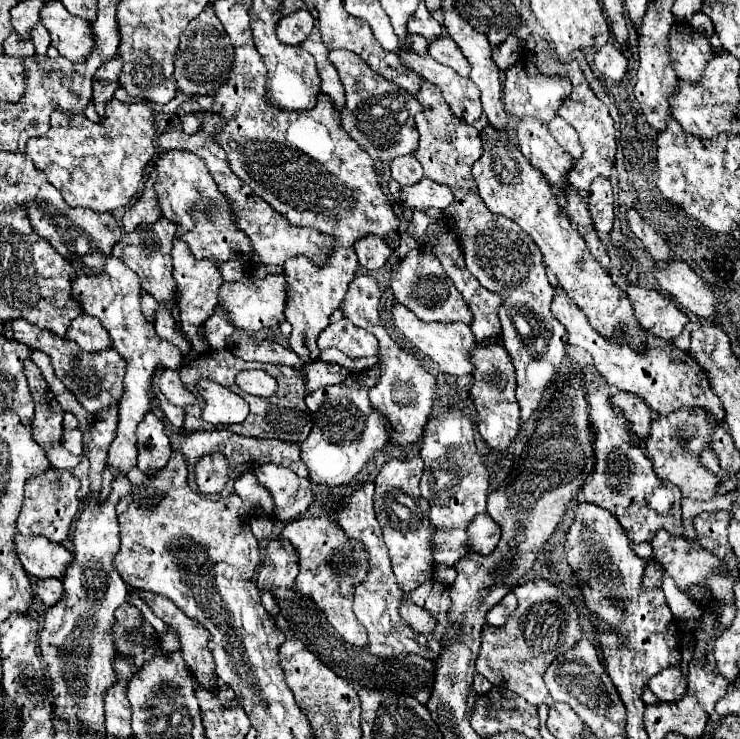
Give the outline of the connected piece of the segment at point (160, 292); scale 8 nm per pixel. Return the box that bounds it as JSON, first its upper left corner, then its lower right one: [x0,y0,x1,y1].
[112,218,184,336]

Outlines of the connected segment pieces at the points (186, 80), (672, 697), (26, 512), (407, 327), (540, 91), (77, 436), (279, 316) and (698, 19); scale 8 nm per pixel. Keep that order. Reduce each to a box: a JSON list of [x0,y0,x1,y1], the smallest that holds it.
[[174,4,234,94],[648,666,686,702],[16,468,80,542],[392,304,476,378],[504,58,572,122],[62,428,82,456],[218,274,288,332],[690,12,714,36]]

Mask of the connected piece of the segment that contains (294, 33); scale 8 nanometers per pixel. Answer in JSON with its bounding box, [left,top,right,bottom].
[276,8,314,45]

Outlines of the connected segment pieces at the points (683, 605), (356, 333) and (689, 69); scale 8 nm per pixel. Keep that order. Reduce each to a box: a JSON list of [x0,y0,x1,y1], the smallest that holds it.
[[662,570,704,628],[317,318,376,356],[668,22,722,82]]

